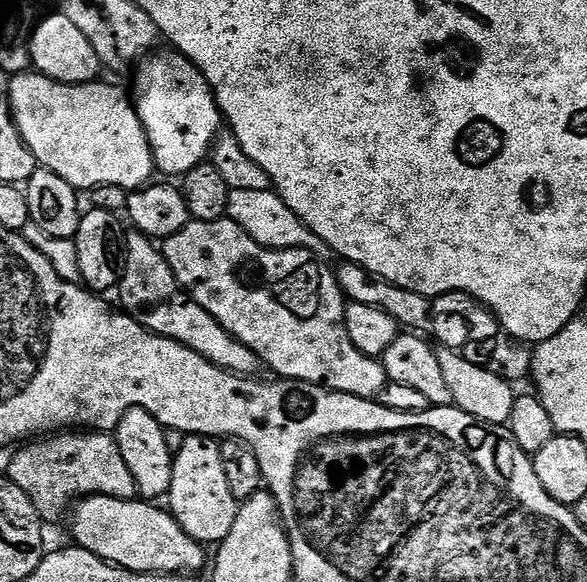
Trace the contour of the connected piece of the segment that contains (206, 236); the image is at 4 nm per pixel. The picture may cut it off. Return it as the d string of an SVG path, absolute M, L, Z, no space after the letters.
M224 218L213 222L192 220L180 232L162 241L161 251L179 280L180 289L213 314L232 338L249 346L260 362L275 371L272 373L276 377L320 384L332 392L353 394L366 400L378 397L378 392L388 387L387 372L382 363L376 357L361 354L345 330L345 297L334 271L330 267L327 269L308 248L266 248L253 242L241 226Z

